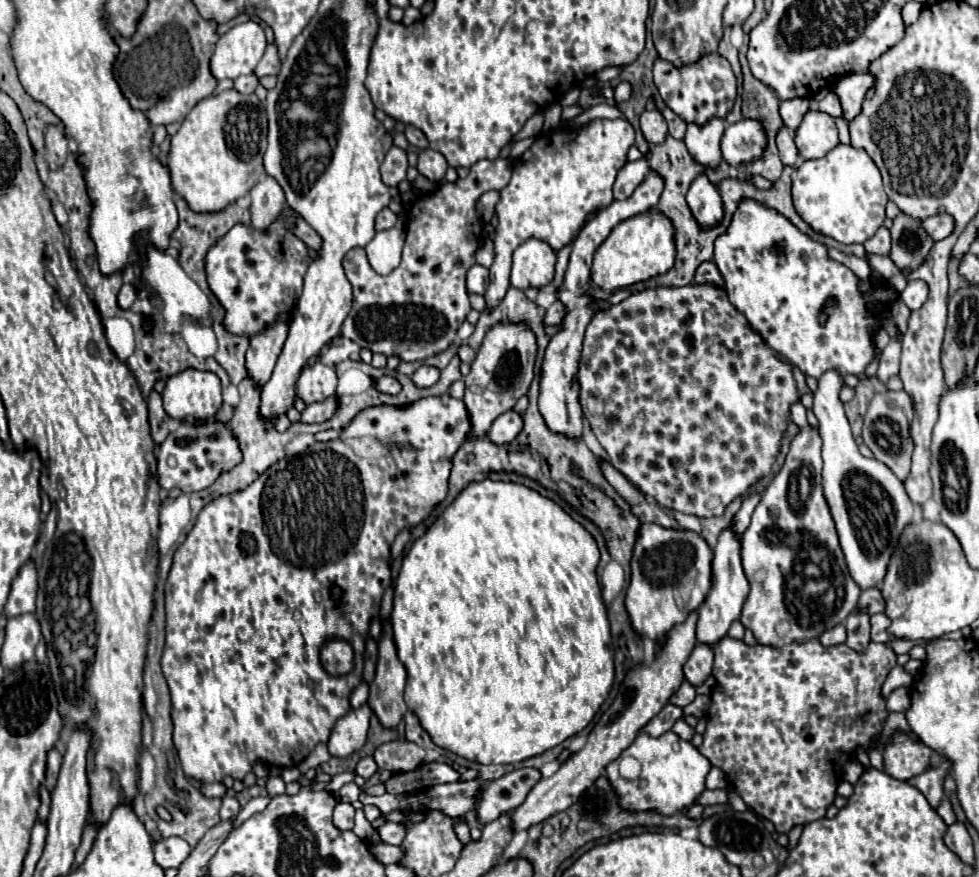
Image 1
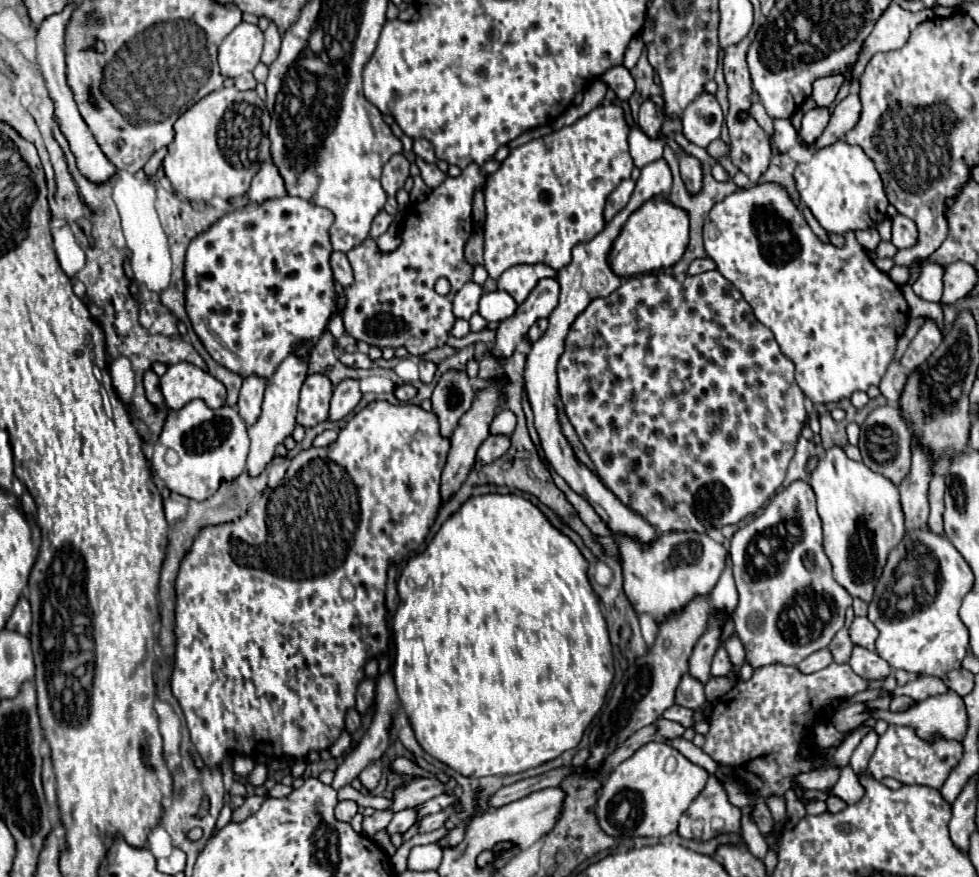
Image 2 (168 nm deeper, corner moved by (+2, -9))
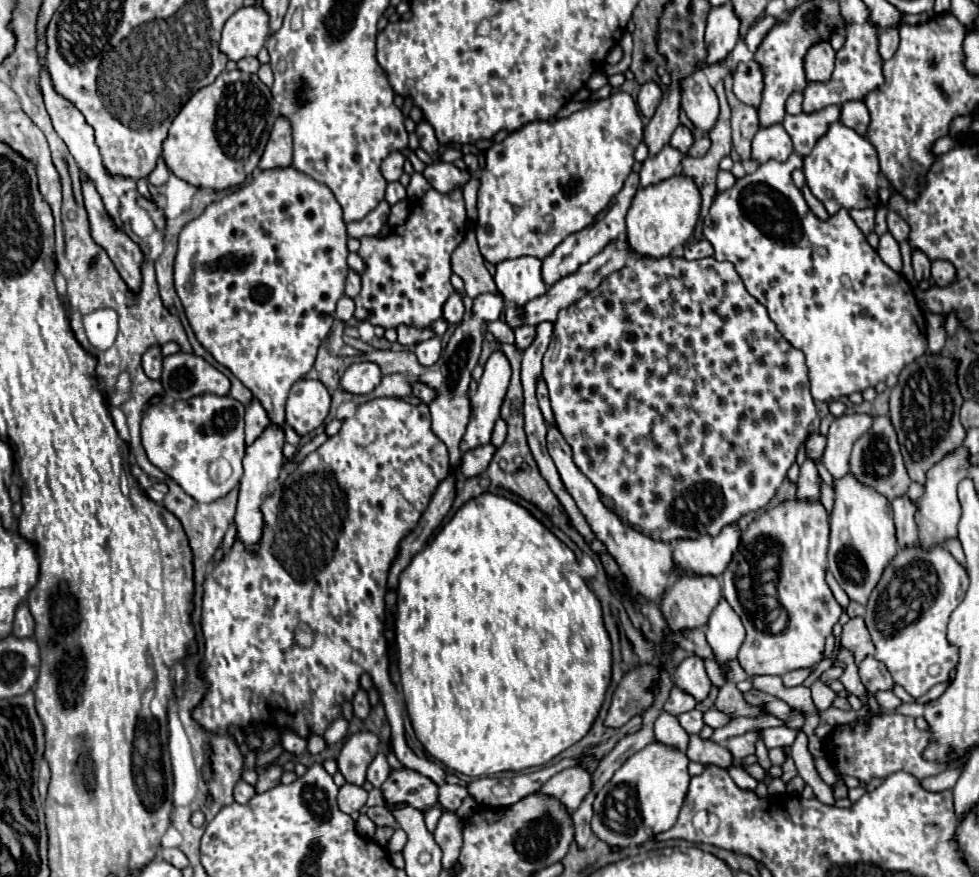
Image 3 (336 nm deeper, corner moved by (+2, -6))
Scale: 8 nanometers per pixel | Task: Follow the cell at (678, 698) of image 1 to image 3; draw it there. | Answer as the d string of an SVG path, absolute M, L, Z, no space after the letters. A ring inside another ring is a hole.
M690 710L690 712L686 712L686 714L680 714L680 716L678 716L678 722L680 722L680 726L682 726L688 734L698 734L698 732L702 730L702 726L704 726L704 722L702 722L702 712L698 712L698 710Z

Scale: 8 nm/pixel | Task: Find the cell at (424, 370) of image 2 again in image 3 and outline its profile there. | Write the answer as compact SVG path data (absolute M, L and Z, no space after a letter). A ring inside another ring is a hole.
M432 338L416 346L416 358L422 366L432 366L440 358L440 350L442 350L440 338Z

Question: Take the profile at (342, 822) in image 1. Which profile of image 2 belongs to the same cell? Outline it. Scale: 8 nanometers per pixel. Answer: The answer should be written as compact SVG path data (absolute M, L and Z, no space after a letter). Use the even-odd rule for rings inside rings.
M340 801L336 805L336 817L340 821L350 821L356 815L356 811L358 811L358 805L354 801Z

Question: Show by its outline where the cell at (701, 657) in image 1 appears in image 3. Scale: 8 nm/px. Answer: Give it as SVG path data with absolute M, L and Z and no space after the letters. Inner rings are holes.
M672 686L670 694L668 694L666 702L664 702L664 710L666 710L668 714L672 714L672 716L678 716L678 714L682 714L682 712L688 712L688 710L692 710L694 706L696 706L696 700L690 698L690 694L686 694L686 692L684 692L682 688L678 688L678 686Z

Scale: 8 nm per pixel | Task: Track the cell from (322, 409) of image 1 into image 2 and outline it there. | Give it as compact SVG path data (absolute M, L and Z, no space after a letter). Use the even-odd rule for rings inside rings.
M344 379L334 387L332 401L330 401L330 421L338 421L346 417L362 399L360 381L358 379Z

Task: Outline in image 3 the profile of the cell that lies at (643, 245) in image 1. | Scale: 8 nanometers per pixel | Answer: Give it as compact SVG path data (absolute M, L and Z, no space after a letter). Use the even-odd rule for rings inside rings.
M672 176L654 186L640 188L626 214L628 242L640 256L664 258L676 246L682 246L692 238L698 214L700 214L700 192L688 176Z

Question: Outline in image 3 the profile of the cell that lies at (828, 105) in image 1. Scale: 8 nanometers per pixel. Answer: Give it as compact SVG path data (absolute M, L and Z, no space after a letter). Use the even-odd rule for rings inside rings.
M828 42L812 46L804 58L808 82L828 82L834 72L834 48Z

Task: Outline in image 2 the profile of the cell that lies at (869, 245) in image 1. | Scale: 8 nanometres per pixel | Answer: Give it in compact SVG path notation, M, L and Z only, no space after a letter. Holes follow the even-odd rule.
M862 229L862 231L856 231L856 239L858 239L858 243L860 243L866 251L876 249L876 245L880 243L880 235L878 235L876 229Z

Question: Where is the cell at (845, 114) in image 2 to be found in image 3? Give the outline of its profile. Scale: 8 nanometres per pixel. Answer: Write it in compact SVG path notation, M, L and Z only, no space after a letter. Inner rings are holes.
M828 106L816 114L804 114L804 112L798 116L786 114L782 126L790 134L796 152L800 156L808 156L818 138L822 138L822 134L826 134L826 130L830 128L830 122L840 120L840 114L842 114L840 106Z

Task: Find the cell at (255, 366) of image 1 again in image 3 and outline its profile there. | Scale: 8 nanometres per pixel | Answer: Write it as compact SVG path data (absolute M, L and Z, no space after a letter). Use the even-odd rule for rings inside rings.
M252 398L250 404L246 406L244 420L246 420L246 444L252 444L270 422L264 406L256 398Z

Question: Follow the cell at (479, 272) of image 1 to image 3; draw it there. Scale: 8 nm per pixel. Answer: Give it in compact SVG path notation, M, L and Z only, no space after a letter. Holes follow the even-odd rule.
M454 292L454 294L446 300L446 304L444 304L444 318L446 318L450 324L462 322L462 318L464 318L464 302L462 302L460 292Z

